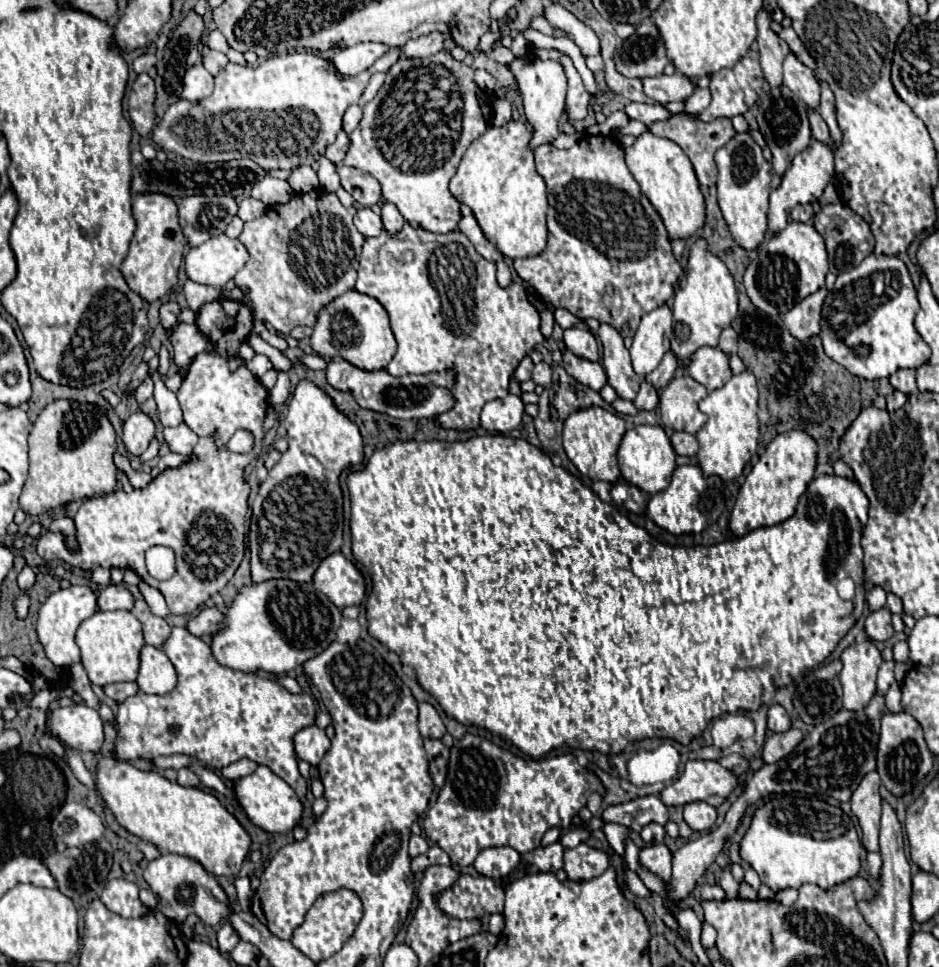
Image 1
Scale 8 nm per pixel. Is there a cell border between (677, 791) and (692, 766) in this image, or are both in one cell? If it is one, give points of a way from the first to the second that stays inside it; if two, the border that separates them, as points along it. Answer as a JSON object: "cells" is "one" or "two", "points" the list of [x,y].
{"cells":"one","points":[[687,779]]}

